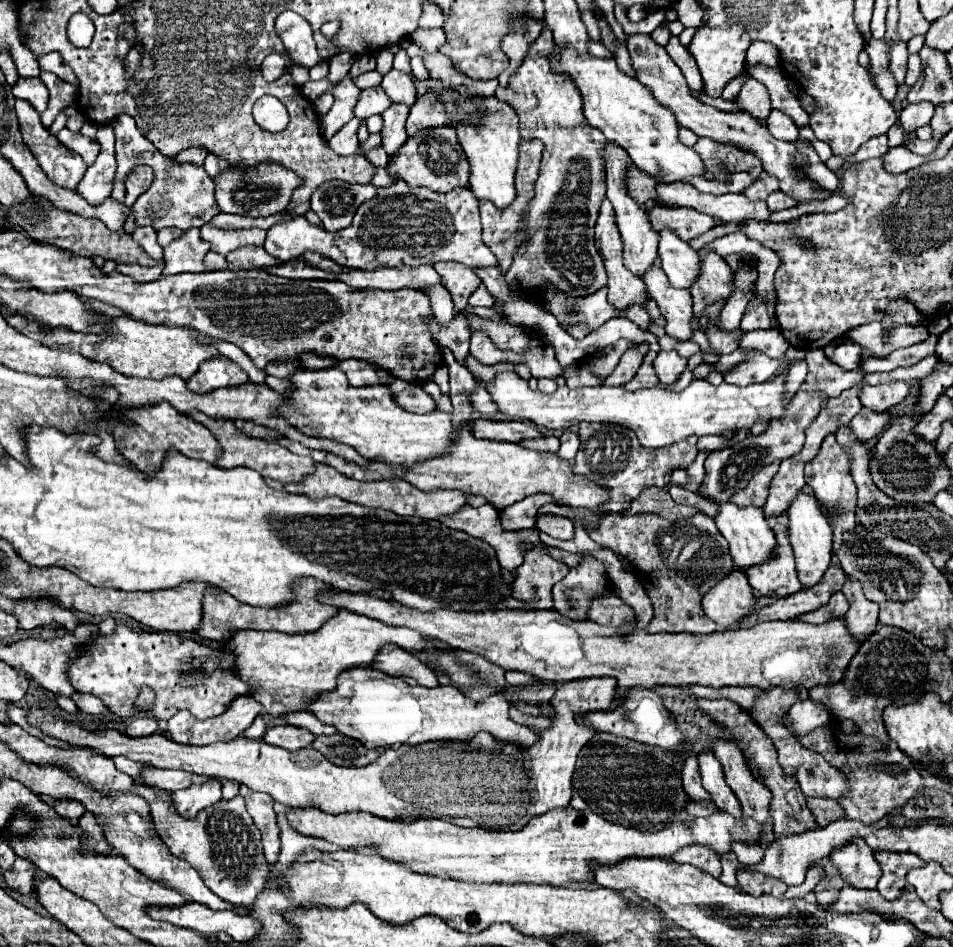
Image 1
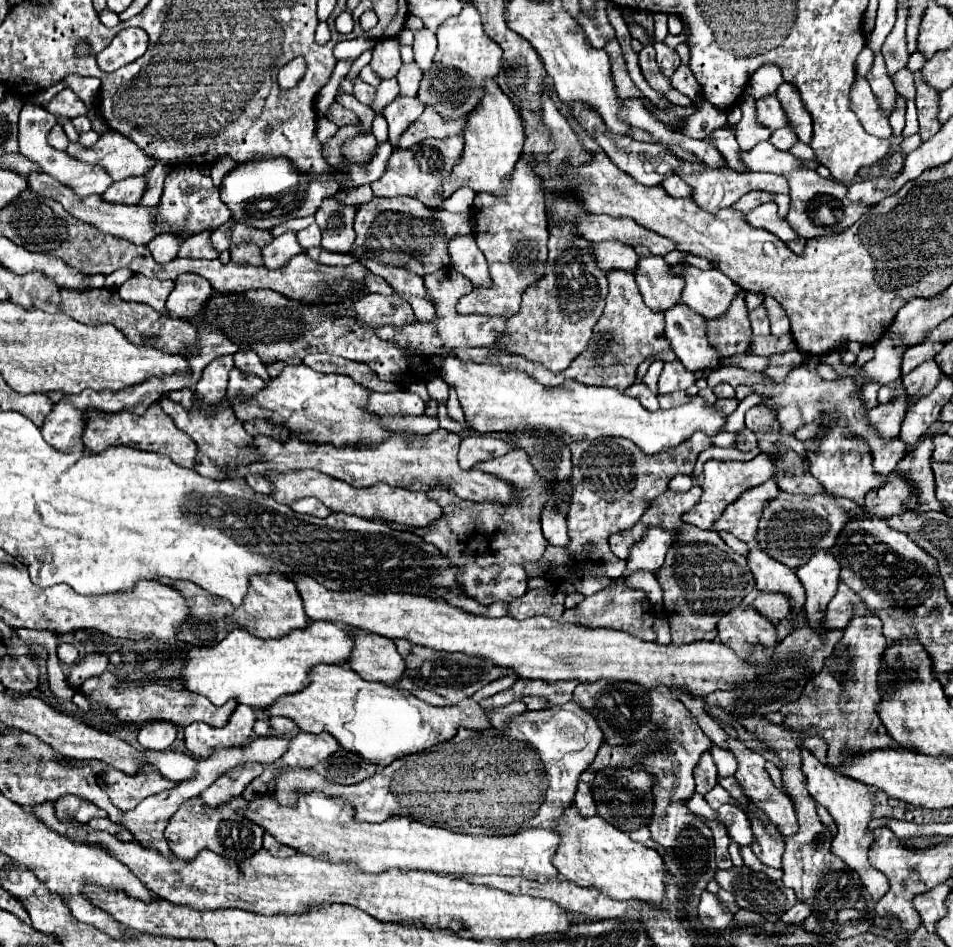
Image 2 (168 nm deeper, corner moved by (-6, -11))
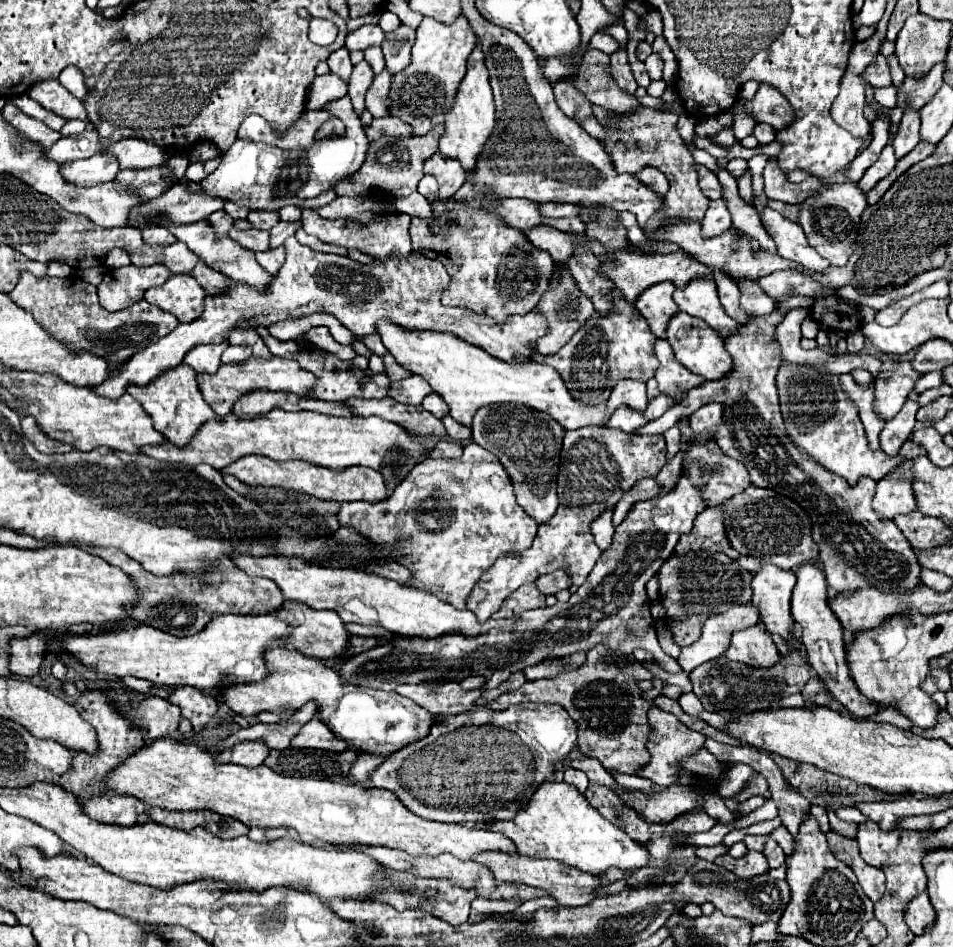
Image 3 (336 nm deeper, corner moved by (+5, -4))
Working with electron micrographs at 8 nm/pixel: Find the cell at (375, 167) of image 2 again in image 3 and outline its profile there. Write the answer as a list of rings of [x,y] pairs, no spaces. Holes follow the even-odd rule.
[[[350,112],[350,120],[346,120],[346,134],[340,138],[324,138],[312,144],[306,150],[280,150],[276,146],[268,146],[262,142],[236,140],[228,152],[222,154],[222,162],[218,168],[202,180],[204,192],[214,198],[230,200],[238,206],[246,206],[250,210],[280,210],[284,206],[300,206],[310,198],[334,188],[340,180],[356,174],[370,148],[370,140],[364,134],[360,118]]]

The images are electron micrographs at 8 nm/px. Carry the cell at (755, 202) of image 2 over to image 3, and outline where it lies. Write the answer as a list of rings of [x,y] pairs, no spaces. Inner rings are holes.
[[[712,200],[706,216],[704,216],[704,236],[718,236],[720,232],[726,232],[728,228],[732,228],[732,216],[728,212],[726,200]]]

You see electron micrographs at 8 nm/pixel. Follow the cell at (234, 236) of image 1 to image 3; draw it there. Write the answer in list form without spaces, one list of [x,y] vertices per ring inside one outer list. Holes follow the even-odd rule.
[[[250,212],[248,222],[258,230],[272,230],[278,224],[278,212]]]

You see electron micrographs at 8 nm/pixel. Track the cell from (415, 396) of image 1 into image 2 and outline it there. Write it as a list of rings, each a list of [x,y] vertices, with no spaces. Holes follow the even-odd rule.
[[[397,389],[393,393],[371,393],[367,409],[377,415],[423,415],[425,403],[419,395]]]

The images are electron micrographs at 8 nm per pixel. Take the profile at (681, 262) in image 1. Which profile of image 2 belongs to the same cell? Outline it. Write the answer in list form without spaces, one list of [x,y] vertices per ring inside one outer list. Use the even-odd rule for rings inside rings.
[[[685,265],[685,289],[681,301],[707,319],[717,319],[727,311],[739,287],[719,269],[701,271]]]

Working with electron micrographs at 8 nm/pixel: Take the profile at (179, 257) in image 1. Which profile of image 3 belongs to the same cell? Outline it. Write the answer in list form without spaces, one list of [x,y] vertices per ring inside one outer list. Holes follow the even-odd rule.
[[[172,274],[162,286],[150,288],[144,298],[174,314],[180,322],[194,320],[204,310],[204,288],[188,274]]]

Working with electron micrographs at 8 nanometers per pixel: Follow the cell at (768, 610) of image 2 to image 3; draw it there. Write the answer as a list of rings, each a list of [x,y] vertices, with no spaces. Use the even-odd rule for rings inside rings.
[[[730,604],[730,608],[722,614],[710,616],[702,626],[702,636],[682,648],[678,656],[678,664],[684,672],[692,672],[696,666],[722,656],[728,648],[728,636],[736,630],[750,628],[760,622],[760,610],[756,604]]]

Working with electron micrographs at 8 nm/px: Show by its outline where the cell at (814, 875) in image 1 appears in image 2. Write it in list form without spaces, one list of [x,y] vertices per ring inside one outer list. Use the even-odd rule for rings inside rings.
[[[797,901],[797,905],[795,905],[791,911],[787,911],[787,913],[781,917],[781,921],[783,921],[783,923],[801,923],[801,921],[805,921],[807,915],[809,915],[809,905]]]

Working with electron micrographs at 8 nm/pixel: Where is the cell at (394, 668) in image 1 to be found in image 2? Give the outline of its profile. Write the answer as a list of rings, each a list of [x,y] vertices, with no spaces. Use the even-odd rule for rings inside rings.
[[[361,629],[351,631],[355,631],[355,651],[347,665],[367,681],[385,685],[397,683],[405,673],[405,661],[397,653],[393,641]]]

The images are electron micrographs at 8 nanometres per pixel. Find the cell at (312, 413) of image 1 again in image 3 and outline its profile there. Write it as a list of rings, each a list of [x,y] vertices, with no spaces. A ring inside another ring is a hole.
[[[250,358],[246,364],[222,364],[216,372],[216,376],[196,376],[200,384],[200,392],[208,404],[212,404],[212,410],[218,412],[218,416],[228,416],[244,394],[256,392],[256,390],[268,390],[268,392],[286,392],[286,394],[296,394],[300,398],[310,398],[312,386],[316,384],[316,376],[308,370],[302,370],[296,360],[286,360],[286,358]]]

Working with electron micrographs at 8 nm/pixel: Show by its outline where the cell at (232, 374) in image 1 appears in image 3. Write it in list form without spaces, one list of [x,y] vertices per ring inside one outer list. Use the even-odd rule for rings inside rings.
[[[228,342],[224,344],[208,344],[204,348],[192,348],[184,358],[184,364],[192,366],[198,374],[214,374],[220,368],[220,354],[226,350]]]

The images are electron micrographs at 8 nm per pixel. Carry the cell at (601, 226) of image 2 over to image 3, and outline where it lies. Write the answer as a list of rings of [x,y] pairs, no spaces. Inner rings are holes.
[[[506,198],[500,200],[500,214],[508,224],[520,230],[530,230],[542,226],[544,216],[540,214],[540,204],[526,200],[526,198]]]

